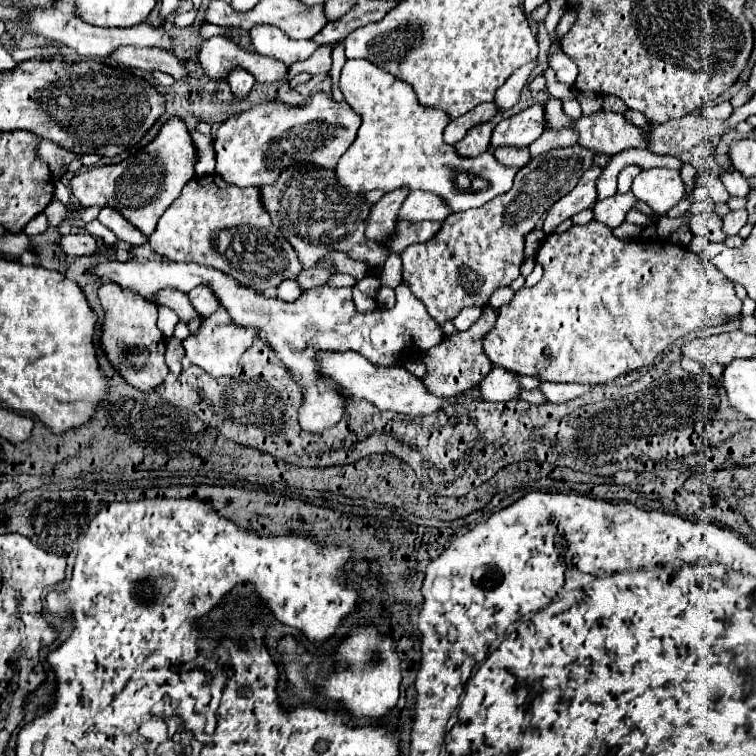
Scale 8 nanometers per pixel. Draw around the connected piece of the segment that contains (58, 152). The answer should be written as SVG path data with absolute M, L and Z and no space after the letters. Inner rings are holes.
M42 141L40 147L38 147L38 155L40 155L42 161L48 163L52 175L58 175L62 169L68 169L68 163L78 157L76 153L70 153L70 151L66 151L66 149L58 147L58 145L52 143L52 141Z

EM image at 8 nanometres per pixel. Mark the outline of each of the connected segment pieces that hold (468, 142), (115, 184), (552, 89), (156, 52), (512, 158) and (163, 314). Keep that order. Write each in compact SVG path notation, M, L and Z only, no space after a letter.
M480 123L480 125L472 127L466 133L466 137L454 145L454 151L458 151L458 155L466 155L466 157L482 155L482 151L490 149L492 129L494 129L492 123Z
M172 117L148 147L128 157L126 161L118 165L90 167L88 171L74 175L70 181L70 191L82 207L108 205L118 213L122 213L124 219L128 219L144 235L152 235L160 215L180 195L184 183L188 183L196 175L194 161L196 161L196 149L192 145L190 131L186 129L182 119Z
M546 69L546 87L548 87L548 93L560 101L566 101L566 99L574 99L576 97L576 89L572 85L562 85L556 81L554 73L550 69Z
M120 47L110 57L112 61L140 71L162 71L172 75L176 81L188 79L188 69L184 61L164 49L140 49L140 47Z
M496 147L494 149L494 157L504 163L504 165L512 165L512 167L524 167L530 161L530 151L528 147Z
M160 307L158 313L160 313L160 317L158 317L158 329L162 331L164 337L172 337L174 327L178 323L178 315L174 311L170 311L168 307Z

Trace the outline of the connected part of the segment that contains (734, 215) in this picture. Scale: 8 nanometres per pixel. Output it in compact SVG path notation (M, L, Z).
M744 209L742 211L730 211L722 221L724 221L724 233L726 235L738 235L738 231L748 221L748 213Z

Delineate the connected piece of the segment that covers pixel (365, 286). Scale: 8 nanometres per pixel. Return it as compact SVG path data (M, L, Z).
M364 277L364 279L360 279L360 281L356 283L356 287L358 287L362 293L372 295L372 293L380 287L380 281L378 281L378 277Z

